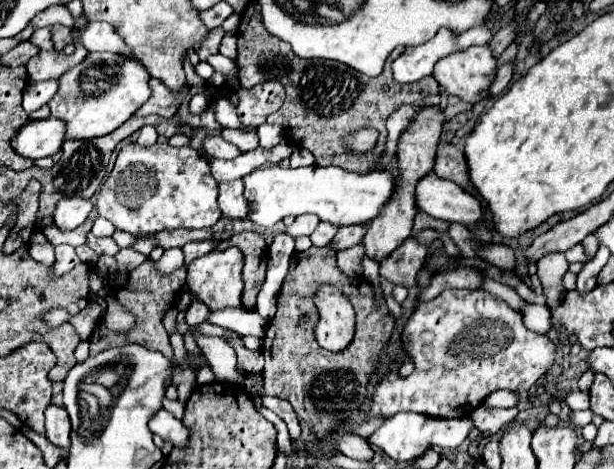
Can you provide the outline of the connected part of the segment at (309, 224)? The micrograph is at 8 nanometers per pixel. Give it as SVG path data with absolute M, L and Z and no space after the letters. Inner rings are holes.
M304 214L296 217L292 225L286 228L285 233L291 236L310 236L317 228L320 220L314 214Z

